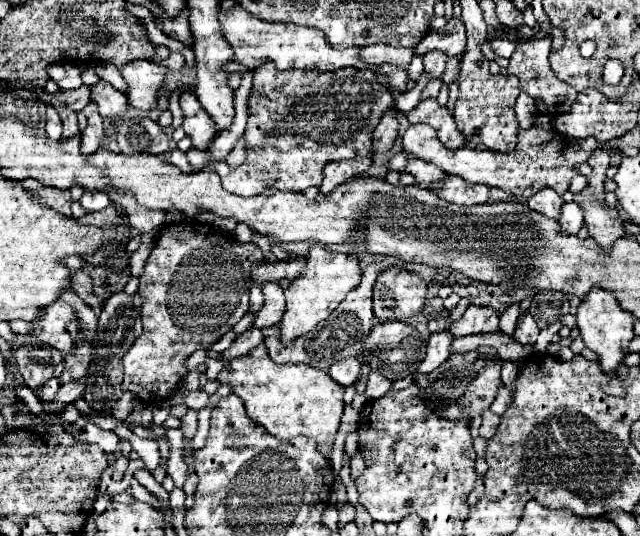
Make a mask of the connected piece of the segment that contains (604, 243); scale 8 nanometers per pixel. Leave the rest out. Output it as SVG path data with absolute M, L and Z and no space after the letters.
M594 151L588 159L592 173L588 175L588 185L574 195L574 201L584 209L584 223L590 231L590 237L602 247L608 249L618 237L624 237L622 219L618 209L606 205L604 201L604 179L608 169L608 153Z

